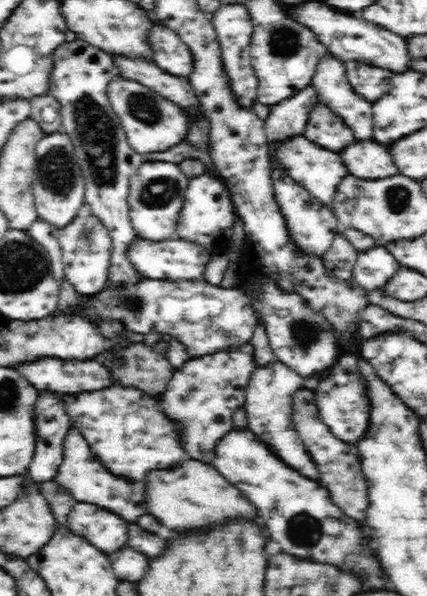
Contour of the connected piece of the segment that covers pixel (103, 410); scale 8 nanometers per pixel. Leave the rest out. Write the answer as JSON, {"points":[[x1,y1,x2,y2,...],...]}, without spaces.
{"points":[[115,385,100,391,66,395,64,407,68,409,68,415,71,411,70,423,90,444,94,458,116,475,144,479,150,469,166,469,188,459,180,446,176,422,166,418,158,409,156,399,150,399,150,395,138,388]]}

